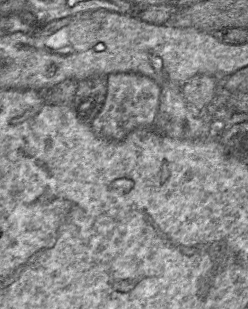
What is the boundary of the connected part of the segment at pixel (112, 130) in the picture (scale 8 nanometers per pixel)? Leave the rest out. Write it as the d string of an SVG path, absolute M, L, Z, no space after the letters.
M110 74L105 80L105 100L89 124L94 134L107 141L121 141L138 129L152 128L159 106L160 86L151 78L140 74Z

